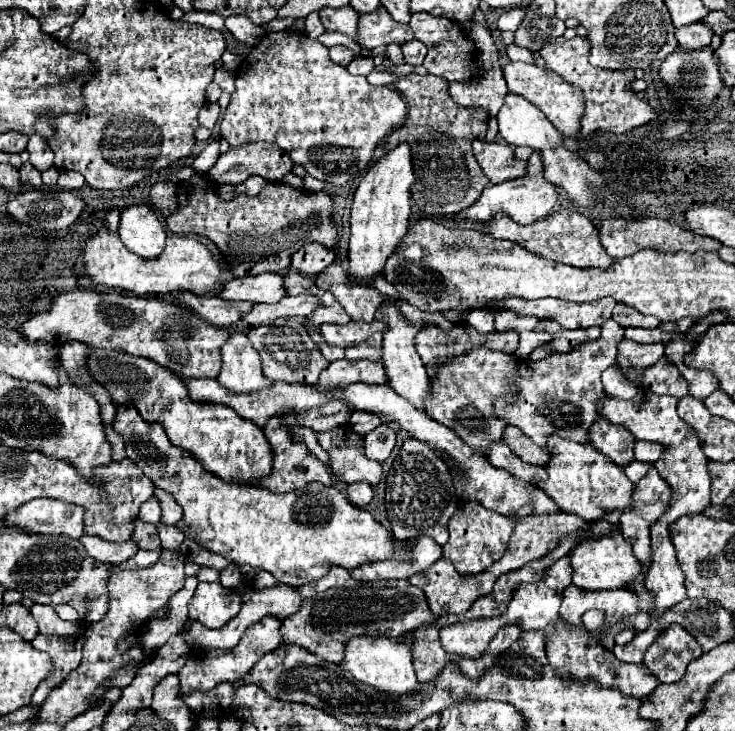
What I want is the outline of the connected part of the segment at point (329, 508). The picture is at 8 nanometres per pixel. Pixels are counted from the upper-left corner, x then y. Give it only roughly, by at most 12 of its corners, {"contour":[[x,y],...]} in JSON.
{"contour":[[118,406],[126,456],[208,552],[304,586],[406,560],[340,490],[222,482]]}

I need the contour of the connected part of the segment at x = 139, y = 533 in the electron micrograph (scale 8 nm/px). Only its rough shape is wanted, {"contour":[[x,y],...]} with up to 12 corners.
{"contour":[[132,520],[130,540],[142,550],[160,550],[154,526]]}

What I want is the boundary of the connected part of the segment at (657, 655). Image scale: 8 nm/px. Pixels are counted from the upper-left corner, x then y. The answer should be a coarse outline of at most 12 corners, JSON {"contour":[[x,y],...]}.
{"contour":[[674,624],[646,650],[662,684],[678,682],[702,648]]}

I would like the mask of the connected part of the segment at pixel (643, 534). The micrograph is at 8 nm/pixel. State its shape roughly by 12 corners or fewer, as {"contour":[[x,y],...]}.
{"contour":[[656,470],[636,484],[620,532],[644,566],[650,526],[670,508],[670,484]]}

